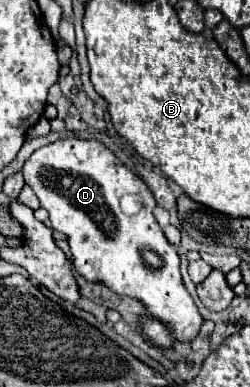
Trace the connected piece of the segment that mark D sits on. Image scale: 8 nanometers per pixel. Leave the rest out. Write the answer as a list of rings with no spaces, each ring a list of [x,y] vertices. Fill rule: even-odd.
[[[64,137],[36,149],[22,167],[26,185],[32,187],[40,205],[50,213],[50,223],[56,231],[64,233],[72,251],[74,269],[88,281],[98,281],[110,287],[114,293],[136,297],[160,319],[174,335],[176,341],[194,341],[204,323],[198,307],[186,291],[180,277],[180,259],[176,249],[168,243],[158,227],[152,211],[156,207],[152,191],[142,179],[138,179],[128,167],[100,141],[82,141],[76,137]]]

